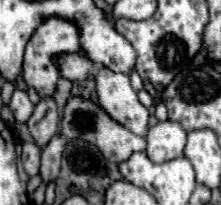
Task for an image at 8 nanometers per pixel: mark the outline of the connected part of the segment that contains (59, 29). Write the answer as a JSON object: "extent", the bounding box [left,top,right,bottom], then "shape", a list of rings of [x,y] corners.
{"extent":[22,17,80,97],"shape":[[[50,17],[38,27],[34,37],[28,41],[26,55],[24,55],[22,77],[24,77],[28,87],[34,87],[38,91],[40,97],[50,97],[56,91],[56,83],[58,83],[60,75],[58,75],[52,59],[58,53],[80,53],[80,33],[78,33],[78,27],[74,23],[58,19],[58,17]]]}

